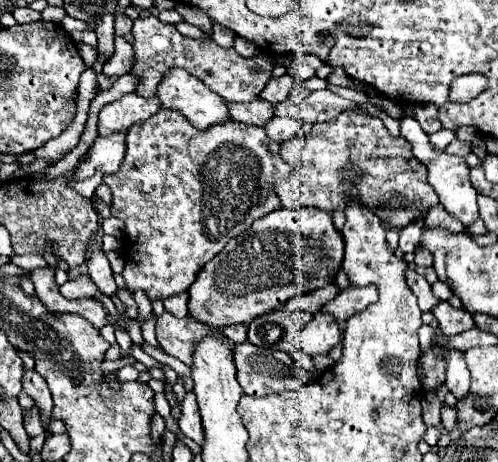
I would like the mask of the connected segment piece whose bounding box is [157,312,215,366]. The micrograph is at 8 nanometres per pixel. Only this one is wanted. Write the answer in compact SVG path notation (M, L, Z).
M165 312L157 320L157 340L169 356L179 358L187 366L193 362L193 348L197 348L197 342L201 342L207 336L215 336L215 332L193 320L193 318L175 318L169 312Z

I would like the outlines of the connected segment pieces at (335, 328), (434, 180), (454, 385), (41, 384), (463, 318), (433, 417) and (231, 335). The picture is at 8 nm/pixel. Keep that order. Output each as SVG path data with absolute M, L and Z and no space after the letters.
M315 312L311 322L301 330L301 350L309 356L313 354L329 354L333 346L341 342L339 324L327 312Z
M403 116L399 122L401 122L401 136L411 142L413 154L427 166L427 170L429 170L429 184L435 188L435 192L437 192L439 202L443 204L443 208L451 216L455 216L459 222L463 222L465 226L473 224L479 218L477 190L471 186L471 180L469 180L469 164L465 162L465 158L435 150L433 144L429 142L429 134L419 126L419 122L415 118Z
M461 350L447 352L447 368L445 368L445 386L461 400L469 392L469 370Z
M25 370L23 392L27 392L35 400L35 406L41 412L41 424L43 424L45 432L49 434L49 424L53 420L53 416L51 416L53 414L53 400L51 400L51 392L49 392L45 380L37 372Z
M439 302L433 308L433 316L439 322L439 328L445 336L453 336L453 334L461 334L465 330L475 328L473 316L469 312L465 312L463 308L455 308L449 302Z
M429 392L423 400L423 420L425 420L425 424L439 426L439 422L441 422L439 412L441 412L441 400L437 398L435 392Z
M245 324L227 326L227 328L223 330L223 334L225 334L225 336L227 336L231 342L239 344L239 342L245 342L245 340L247 340L247 326L245 326Z

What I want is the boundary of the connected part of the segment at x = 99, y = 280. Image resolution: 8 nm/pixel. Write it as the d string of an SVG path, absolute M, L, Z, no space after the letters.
M93 242L93 248L89 248L89 260L87 260L87 272L97 284L99 292L113 296L117 292L117 284L113 280L113 272L109 266L109 260L105 258L105 252L97 242Z

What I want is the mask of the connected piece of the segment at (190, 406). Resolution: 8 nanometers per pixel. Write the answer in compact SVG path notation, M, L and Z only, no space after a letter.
M189 392L185 396L185 400L183 400L183 414L179 418L179 428L197 446L203 446L205 444L205 430L201 428L201 414L199 414L197 400L195 400L193 392Z

